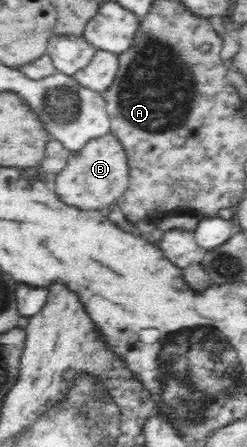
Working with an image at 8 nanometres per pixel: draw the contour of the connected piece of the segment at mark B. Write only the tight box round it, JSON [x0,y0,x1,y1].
[55,134,130,210]

